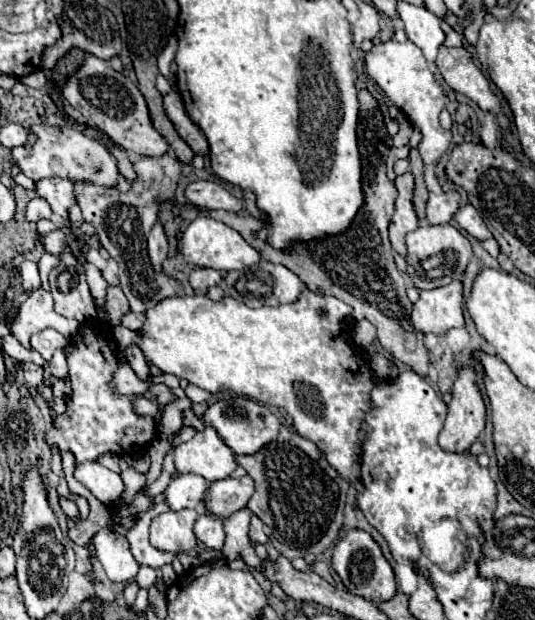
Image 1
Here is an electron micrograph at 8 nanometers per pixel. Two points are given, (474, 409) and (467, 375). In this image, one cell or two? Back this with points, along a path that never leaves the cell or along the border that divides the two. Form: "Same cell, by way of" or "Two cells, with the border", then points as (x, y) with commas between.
Same cell, by way of (469, 392)

